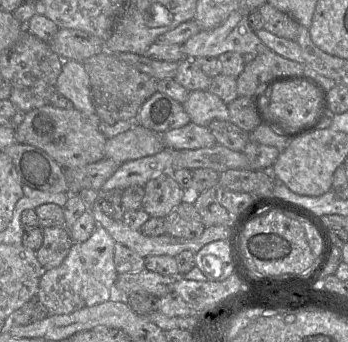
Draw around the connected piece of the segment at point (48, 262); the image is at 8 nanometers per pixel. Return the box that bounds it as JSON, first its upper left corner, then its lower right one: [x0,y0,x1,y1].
[35,226,74,270]

